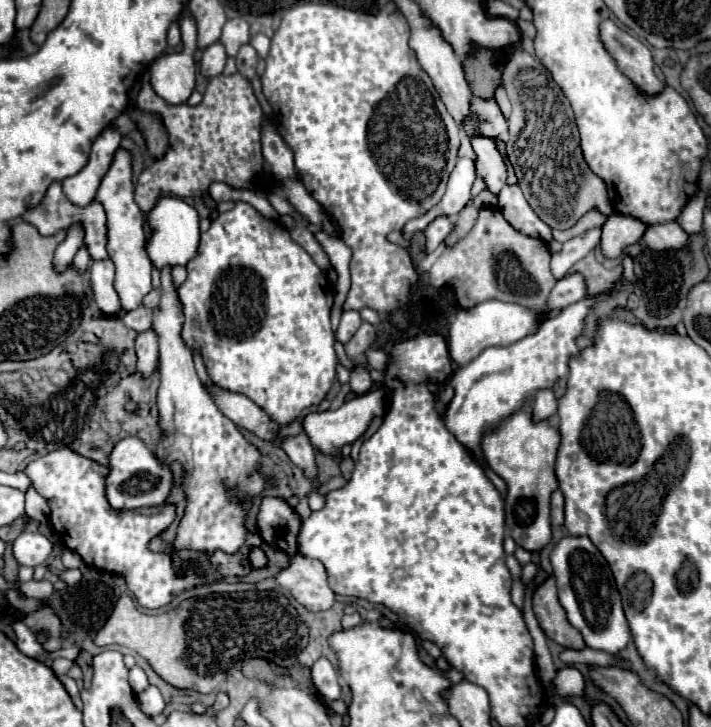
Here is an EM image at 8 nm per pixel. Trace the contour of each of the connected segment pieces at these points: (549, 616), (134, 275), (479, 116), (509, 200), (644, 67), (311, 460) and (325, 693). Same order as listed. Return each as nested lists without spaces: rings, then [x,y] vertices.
[[[547,578],[541,586],[535,588],[535,592],[533,592],[533,612],[539,620],[545,636],[551,638],[553,642],[557,642],[565,648],[583,648],[585,646],[579,630],[575,630],[567,622],[565,610],[561,608],[561,604],[557,600],[555,578]]]
[[[119,148],[115,152],[113,164],[105,178],[101,180],[101,188],[97,190],[95,200],[103,206],[107,214],[107,252],[115,264],[115,290],[119,294],[121,306],[125,310],[135,310],[141,306],[143,296],[151,290],[151,262],[143,248],[145,232],[143,232],[143,212],[137,208],[135,202],[135,186],[133,186],[133,166],[131,166],[131,152]]]
[[[471,100],[471,118],[463,124],[463,130],[469,134],[483,134],[497,138],[507,130],[507,122],[501,116],[501,110],[495,100]]]
[[[503,186],[503,190],[499,192],[499,202],[497,208],[503,212],[503,216],[507,216],[507,222],[517,228],[521,234],[539,238],[543,242],[551,240],[551,228],[531,210],[531,206],[527,204],[521,188],[515,186]]]
[[[613,20],[601,22],[601,40],[609,54],[615,58],[619,70],[645,94],[657,94],[663,90],[663,82],[655,76],[653,58],[649,48],[621,30]]]
[[[301,432],[299,436],[293,436],[293,438],[287,438],[283,442],[283,450],[287,452],[287,456],[291,458],[291,462],[295,466],[299,466],[305,476],[317,484],[317,462],[315,462],[315,450],[313,446],[309,444],[307,436]]]
[[[319,658],[311,666],[311,680],[325,702],[333,702],[339,698],[339,694],[341,694],[339,678],[337,678],[337,672],[327,658]]]

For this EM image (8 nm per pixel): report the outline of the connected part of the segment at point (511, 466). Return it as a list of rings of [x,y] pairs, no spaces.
[[[531,406],[499,424],[497,430],[483,438],[483,454],[487,466],[495,470],[507,484],[505,496],[505,526],[511,538],[527,552],[539,552],[551,542],[549,500],[557,488],[555,456],[559,448],[559,432],[549,422],[535,424],[531,420]]]

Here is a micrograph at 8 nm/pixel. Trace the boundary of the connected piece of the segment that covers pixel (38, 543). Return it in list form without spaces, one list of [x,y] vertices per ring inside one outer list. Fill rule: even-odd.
[[[25,530],[13,540],[13,556],[19,566],[39,566],[53,552],[53,544],[37,530]]]

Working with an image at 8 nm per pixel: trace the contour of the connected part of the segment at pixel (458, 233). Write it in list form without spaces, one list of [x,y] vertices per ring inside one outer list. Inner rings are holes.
[[[475,200],[473,206],[465,206],[465,208],[457,214],[455,228],[453,228],[453,232],[451,232],[451,234],[447,236],[447,240],[445,240],[447,246],[457,244],[457,240],[463,240],[463,238],[471,232],[473,224],[475,224],[475,220],[477,220],[477,212],[479,212],[481,206],[485,206],[485,204],[481,204],[479,200]]]

